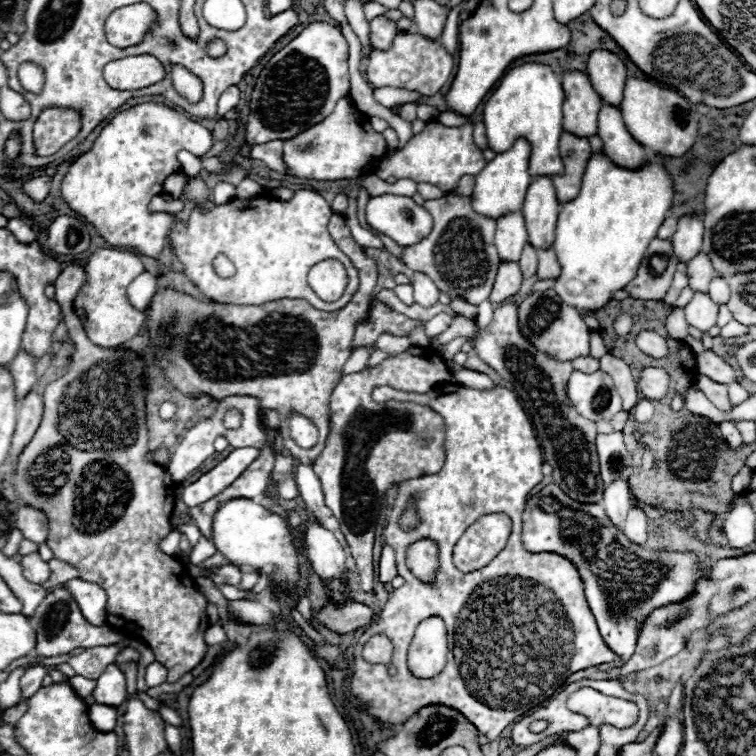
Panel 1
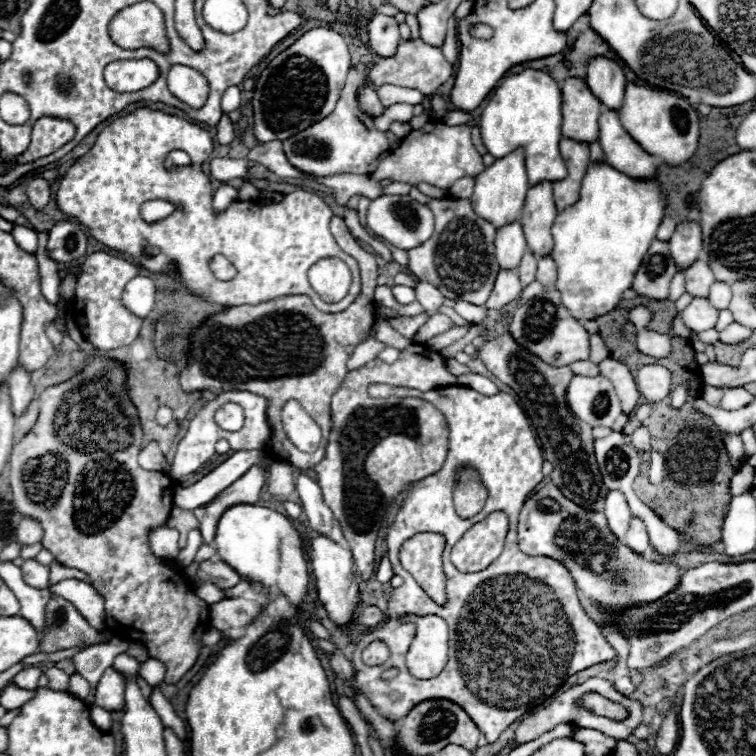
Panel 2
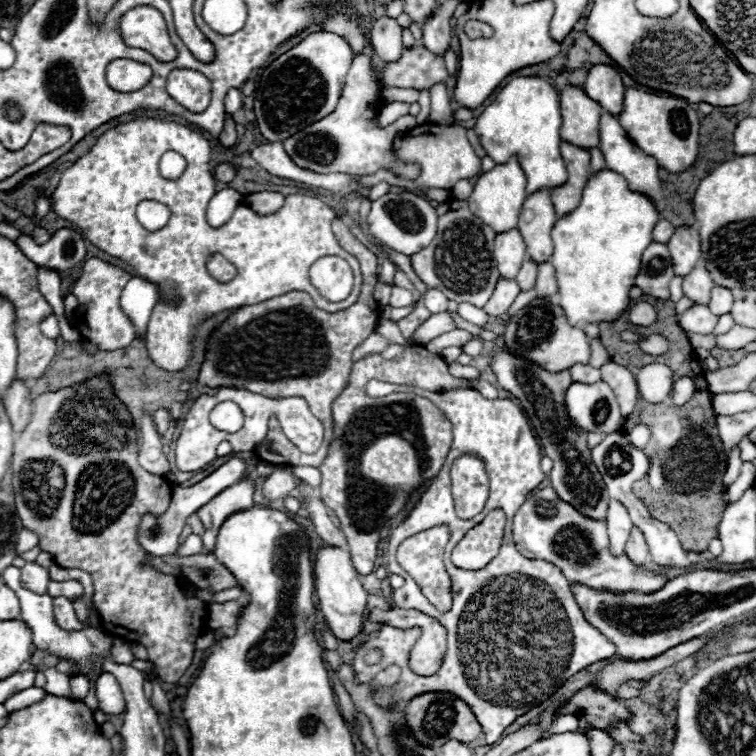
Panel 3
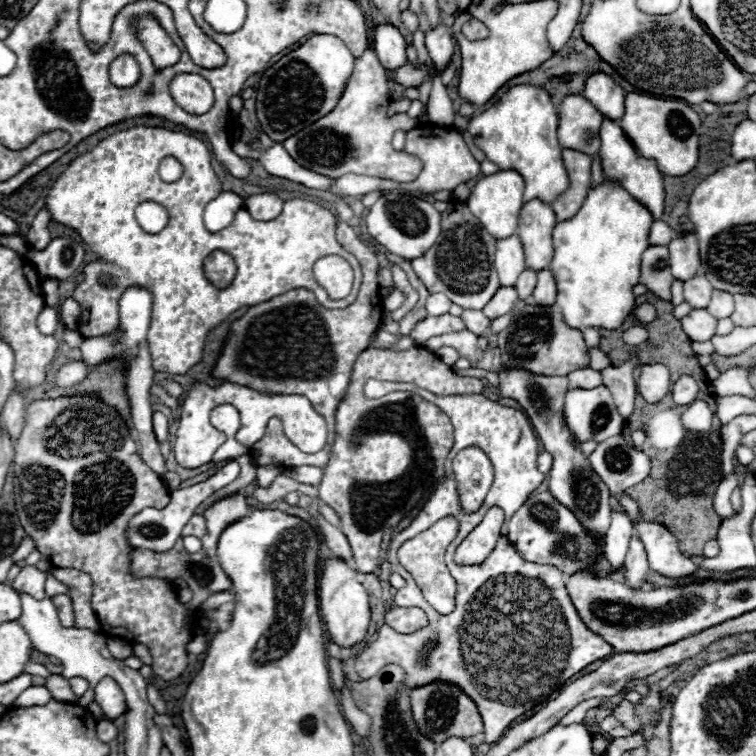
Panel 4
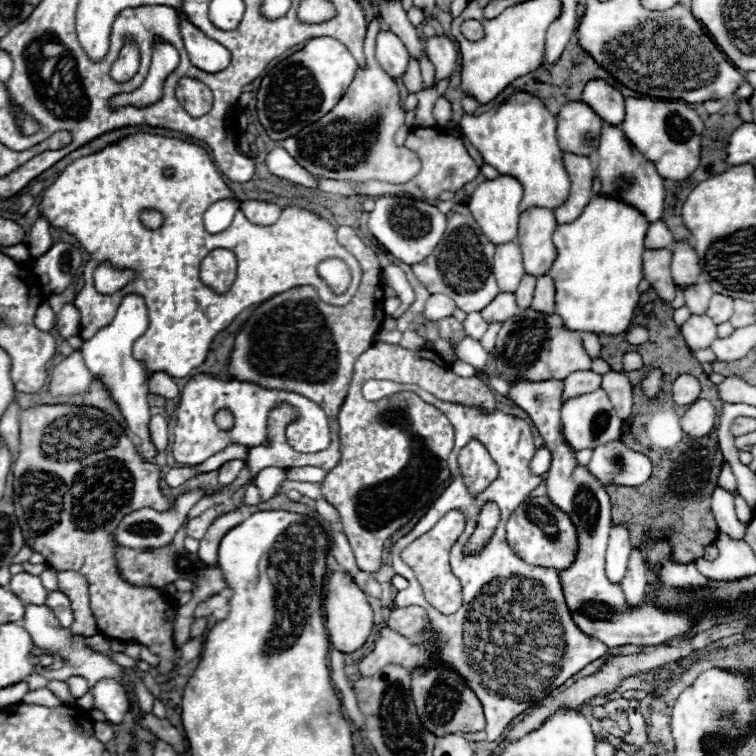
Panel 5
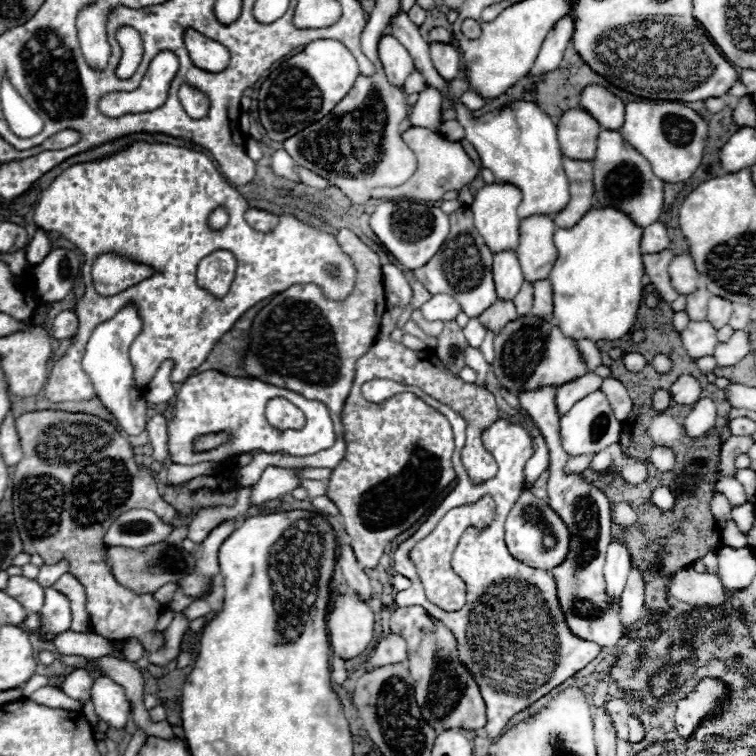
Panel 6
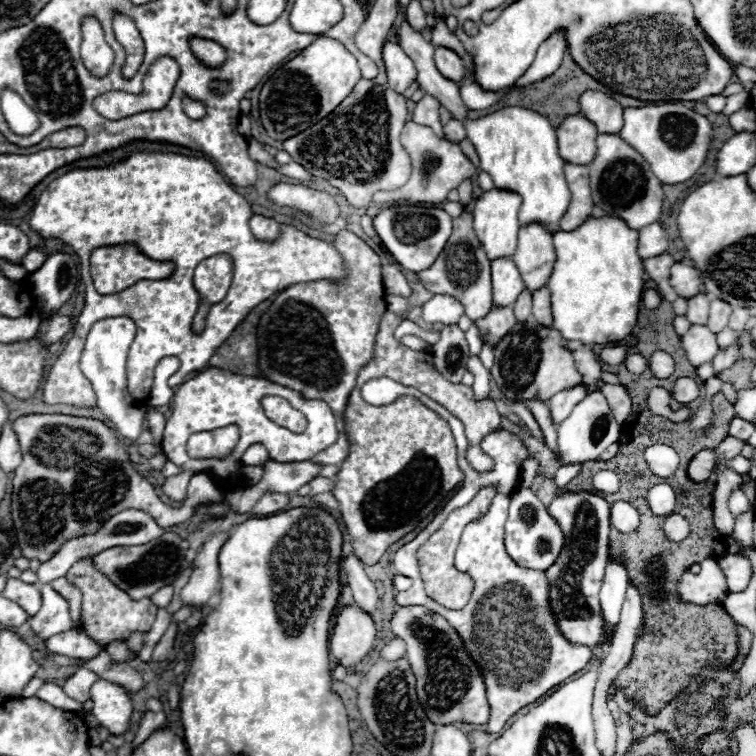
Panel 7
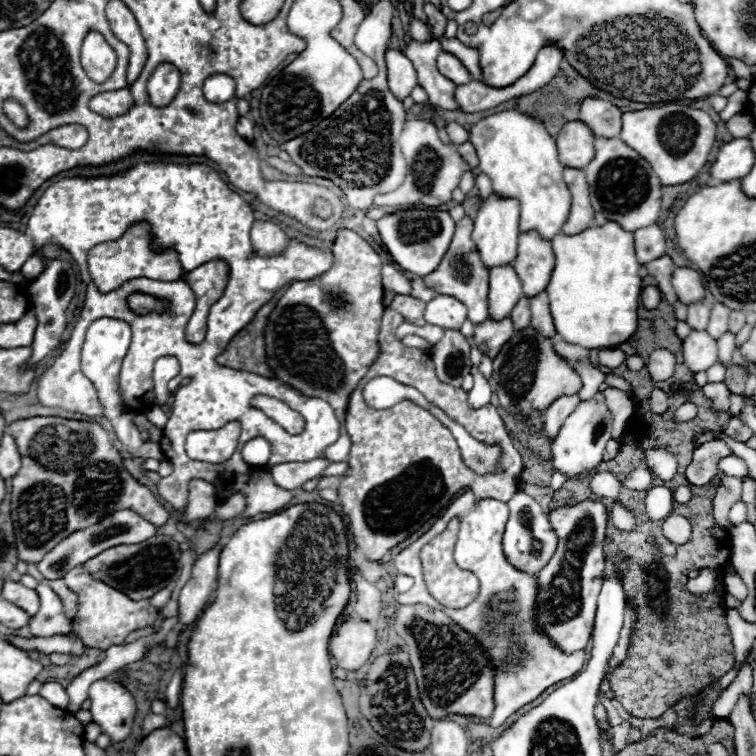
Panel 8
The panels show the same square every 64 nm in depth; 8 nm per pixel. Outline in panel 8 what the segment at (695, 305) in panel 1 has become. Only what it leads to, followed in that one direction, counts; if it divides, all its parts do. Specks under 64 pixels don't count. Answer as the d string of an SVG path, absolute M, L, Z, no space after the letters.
M706 330L702 332L690 332L690 336L684 340L684 364L696 374L708 370L718 358L718 346L716 340L710 338Z

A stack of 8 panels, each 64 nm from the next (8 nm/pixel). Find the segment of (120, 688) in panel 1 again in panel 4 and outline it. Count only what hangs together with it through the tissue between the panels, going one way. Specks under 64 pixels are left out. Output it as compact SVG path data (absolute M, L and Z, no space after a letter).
M102 678L94 688L94 700L102 708L108 720L114 720L126 712L126 700L114 678Z

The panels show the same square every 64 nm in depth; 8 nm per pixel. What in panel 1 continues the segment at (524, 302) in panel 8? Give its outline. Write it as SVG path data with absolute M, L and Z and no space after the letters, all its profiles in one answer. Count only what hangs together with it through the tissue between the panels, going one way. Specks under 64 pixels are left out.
M526 244L524 250L522 250L522 256L520 256L520 270L522 270L522 276L534 276L536 274L536 266L538 266L538 256L536 256L536 250Z

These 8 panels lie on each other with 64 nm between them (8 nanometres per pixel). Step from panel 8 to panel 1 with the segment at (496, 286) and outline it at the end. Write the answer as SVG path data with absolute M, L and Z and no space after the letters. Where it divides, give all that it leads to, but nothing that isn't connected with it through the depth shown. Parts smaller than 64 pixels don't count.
M506 214L504 218L500 218L496 222L496 250L498 250L498 258L502 262L518 262L520 254L522 254L522 228L524 226L524 218L522 214Z

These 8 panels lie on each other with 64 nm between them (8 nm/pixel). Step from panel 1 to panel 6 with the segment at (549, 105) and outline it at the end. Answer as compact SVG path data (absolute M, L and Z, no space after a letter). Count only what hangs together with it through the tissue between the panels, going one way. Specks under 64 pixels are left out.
M456 102L456 120L462 124L466 140L476 148L482 168L492 170L496 182L510 182L522 190L520 218L534 214L548 214L554 218L566 208L570 200L568 178L562 168L562 152L556 140L556 124L534 102L514 102L504 106L498 114L488 112L482 118L472 118L470 110Z

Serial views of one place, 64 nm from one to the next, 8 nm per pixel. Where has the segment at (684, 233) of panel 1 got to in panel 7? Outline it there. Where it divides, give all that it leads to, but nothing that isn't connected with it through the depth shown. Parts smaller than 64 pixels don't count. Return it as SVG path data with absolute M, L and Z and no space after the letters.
M676 262L672 266L672 272L670 272L670 284L674 286L674 290L682 296L682 298L694 298L696 294L700 294L702 290L702 274L690 266L690 264L684 264L684 262Z

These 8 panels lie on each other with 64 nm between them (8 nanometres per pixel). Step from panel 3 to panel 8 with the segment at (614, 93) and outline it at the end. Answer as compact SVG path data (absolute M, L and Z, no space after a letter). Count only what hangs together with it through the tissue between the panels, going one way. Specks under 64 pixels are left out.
M586 98L580 106L580 120L596 138L616 138L622 128L622 112L614 104L598 98Z

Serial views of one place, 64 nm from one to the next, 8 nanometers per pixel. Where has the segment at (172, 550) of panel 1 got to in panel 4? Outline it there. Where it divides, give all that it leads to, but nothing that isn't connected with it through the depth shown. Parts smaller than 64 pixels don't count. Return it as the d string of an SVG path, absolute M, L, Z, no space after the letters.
M230 460L226 466L222 466L222 468L220 468L212 478L208 478L206 482L200 482L200 484L196 484L194 488L172 490L172 492L170 492L172 500L170 500L170 504L168 504L166 508L162 508L162 510L144 508L144 510L140 510L140 512L134 514L134 516L130 518L130 522L128 522L128 528L126 528L126 540L128 540L128 544L134 546L134 548L148 548L148 550L154 550L154 552L166 552L166 550L170 550L170 548L176 544L176 540L178 540L182 528L186 526L186 522L192 518L194 510L196 510L208 496L212 496L216 490L220 490L220 488L228 486L230 482L234 482L234 480L238 478L238 474L240 474L240 464L238 464L236 460Z

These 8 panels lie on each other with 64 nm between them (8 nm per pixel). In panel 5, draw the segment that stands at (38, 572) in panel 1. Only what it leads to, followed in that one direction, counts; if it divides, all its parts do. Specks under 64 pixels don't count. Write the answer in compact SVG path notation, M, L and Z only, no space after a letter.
M20 572L20 574L14 574L12 580L10 580L10 586L8 586L24 604L44 604L46 602L46 590L40 582L40 576L32 576L28 572Z

